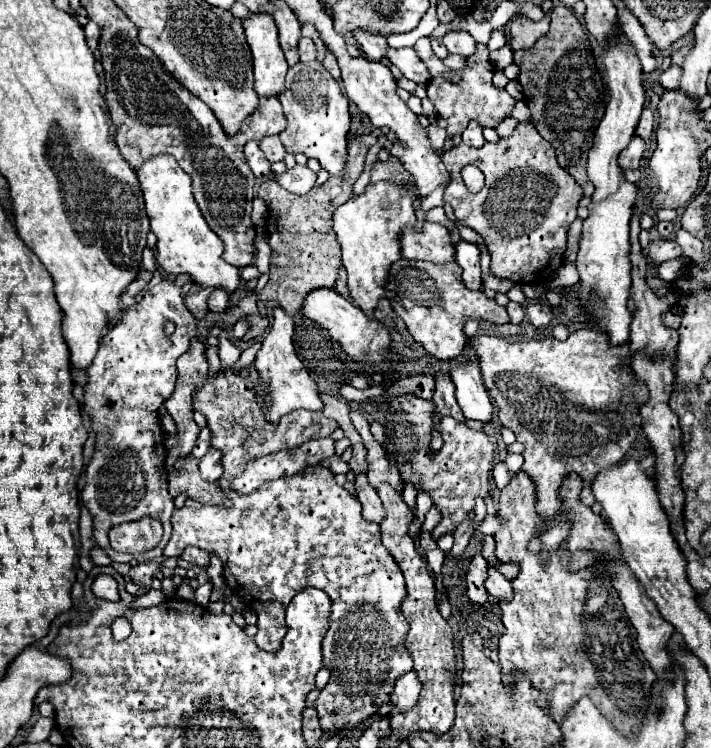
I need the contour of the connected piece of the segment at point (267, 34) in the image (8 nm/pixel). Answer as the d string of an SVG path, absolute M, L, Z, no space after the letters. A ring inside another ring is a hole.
M250 14L250 18L246 18L242 22L244 22L246 40L250 44L252 58L254 58L254 90L256 90L256 94L262 98L282 94L286 90L284 78L288 72L288 64L286 64L284 52L278 44L278 28L276 28L274 20L268 14Z

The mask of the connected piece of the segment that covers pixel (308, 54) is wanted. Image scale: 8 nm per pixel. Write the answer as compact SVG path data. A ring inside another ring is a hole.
M300 38L300 42L298 42L298 54L300 54L302 62L312 62L316 58L316 46L314 46L312 38Z

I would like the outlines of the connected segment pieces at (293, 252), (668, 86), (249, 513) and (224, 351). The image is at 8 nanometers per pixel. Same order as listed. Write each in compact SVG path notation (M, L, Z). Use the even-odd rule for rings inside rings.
M352 142L348 146L344 176L330 176L322 186L314 186L304 196L296 196L284 190L272 178L258 188L258 196L268 204L266 230L268 230L268 244L272 248L270 282L258 294L260 300L264 302L274 300L282 308L300 308L298 296L304 296L318 288L336 286L342 260L340 260L340 246L336 244L336 234L332 232L332 212L336 210L336 206L344 204L348 196L352 196L352 186L364 170L366 152L368 146Z
M670 66L660 76L660 84L662 84L664 90L676 90L678 88L678 80L680 80L680 68L678 66Z
M312 468L312 470L300 470L300 472L294 474L294 476L282 476L282 478L278 478L278 480L272 480L272 482L264 484L262 488L258 488L256 492L246 494L246 496L240 496L240 494L236 494L236 492L232 492L232 490L228 488L228 478L230 478L230 476L232 476L232 472L224 472L224 474L220 476L220 480L218 480L218 486L222 488L224 498L226 498L222 504L216 504L216 506L202 504L202 506L200 506L196 500L188 498L186 504L184 504L184 508L174 510L174 514L172 514L172 538L170 538L170 542L166 544L166 548L164 548L164 556L168 556L168 558L172 558L172 556L182 556L182 552L184 552L186 546L198 546L198 548L204 548L204 550L208 550L208 552L214 552L214 554L220 558L222 566L224 566L224 580L226 580L226 584L232 588L232 592L236 592L236 596L238 596L250 610L256 612L256 616L258 616L258 624L256 624L256 626L258 626L258 634L254 636L254 642L258 644L258 648L262 648L262 650L266 650L266 652L278 652L278 650L280 650L280 642L282 642L282 638L284 638L284 634L286 634L284 610L286 610L288 602L290 602L302 588L314 586L314 588L324 590L324 592L330 596L330 600L334 602L334 604L332 604L332 630L328 630L326 636L324 636L324 666L332 670L332 678L330 678L330 682L324 686L324 690L320 692L318 700L314 702L314 708L318 710L318 718L320 718L322 730L346 730L346 728L352 728L352 726L360 724L362 720L374 716L376 710L380 708L380 704L388 702L388 696L390 696L390 692L392 692L392 684L394 684L396 676L402 676L404 672L412 670L412 658L408 656L408 650L406 650L406 646L404 646L404 642L406 642L406 632L408 632L408 622L404 620L404 614L402 614L402 610L400 610L400 604L402 604L402 600L404 600L404 596L406 596L404 576L402 576L398 564L394 562L394 558L388 554L388 550L386 550L386 548L382 546L382 542L380 542L380 526L378 526L376 522L368 522L368 520L362 516L362 504L360 504L360 500L358 500L356 496L352 496L348 490L344 490L342 486L338 486L332 472L320 472L320 468L316 468L316 470L314 470L314 468ZM338 674L354 674L356 678L340 678Z
M222 330L220 334L220 362L222 362L222 368L230 368L238 358L240 358L240 348L236 348L230 340L228 340L228 334L226 330Z

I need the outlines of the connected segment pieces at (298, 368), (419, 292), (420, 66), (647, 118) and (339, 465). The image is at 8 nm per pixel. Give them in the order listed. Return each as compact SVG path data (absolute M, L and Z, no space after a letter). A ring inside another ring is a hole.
M274 306L274 322L262 340L262 350L256 354L256 360L254 360L254 366L260 372L260 378L268 384L270 400L268 402L262 400L262 408L266 412L266 420L270 422L278 422L290 410L300 410L300 408L322 410L322 400L318 396L316 382L298 360L292 336L294 336L292 316L288 316L280 306Z
M400 258L390 268L386 288L394 294L390 304L394 312L404 320L412 338L420 342L428 354L440 360L452 360L460 356L466 344L464 322L468 318L486 318L496 324L510 322L504 306L498 306L494 300L486 298L482 290L472 292L464 286L462 268L456 262L434 264Z
M390 48L388 50L388 60L400 68L400 72L408 78L414 80L416 84L426 86L430 82L430 72L426 64L418 58L414 48Z
M646 108L646 110L642 112L640 124L638 124L638 128L636 128L636 134L638 134L640 138L644 138L644 140L648 140L648 138L654 134L654 114L652 114L650 108Z
M332 456L332 458L328 458L328 460L322 460L320 462L320 466L326 466L328 470L332 470L334 474L346 474L350 468L348 468L348 464L346 462L342 462L338 456Z

